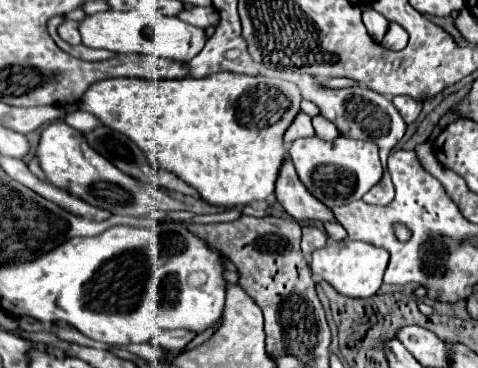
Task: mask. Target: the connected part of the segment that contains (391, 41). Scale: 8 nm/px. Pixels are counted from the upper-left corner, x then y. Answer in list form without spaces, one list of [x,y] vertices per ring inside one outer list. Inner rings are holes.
[[[390,22],[381,44],[387,49],[399,51],[405,48],[408,43],[409,36],[407,32],[398,24]]]

